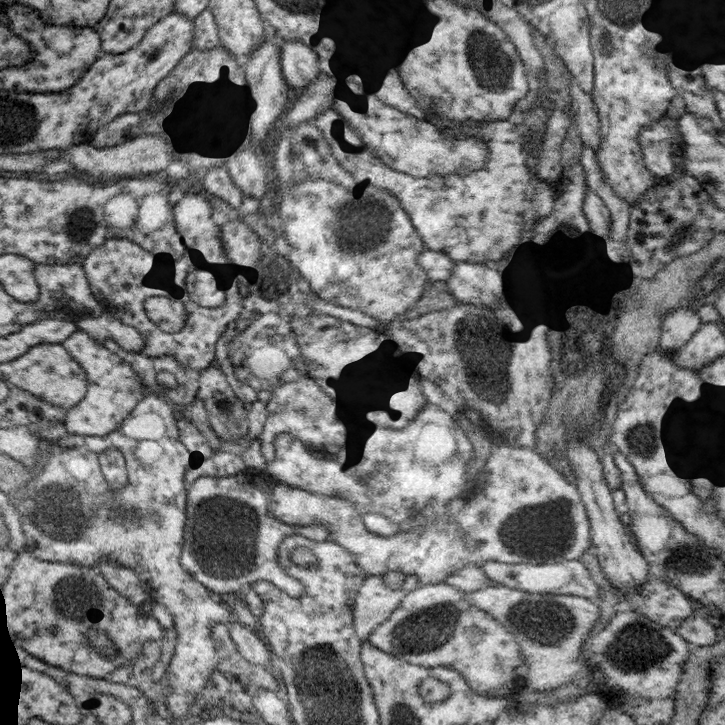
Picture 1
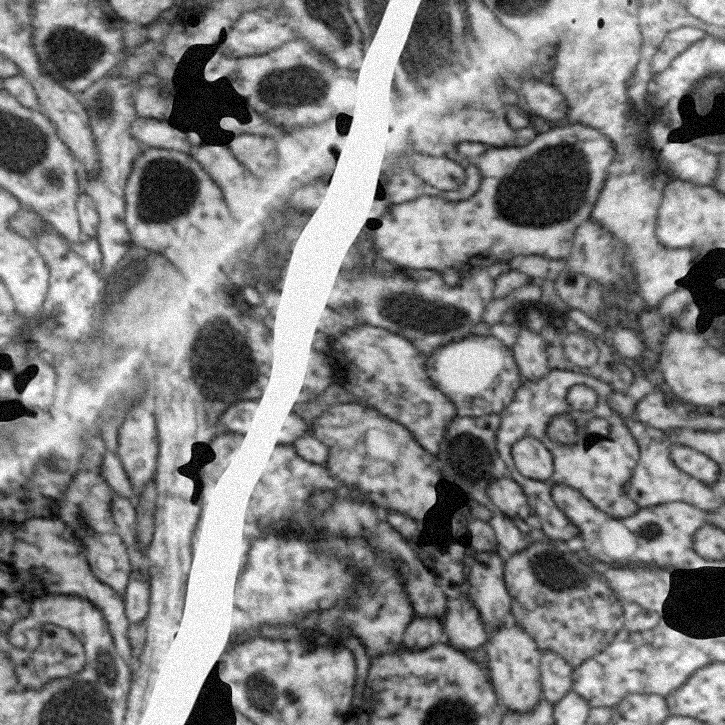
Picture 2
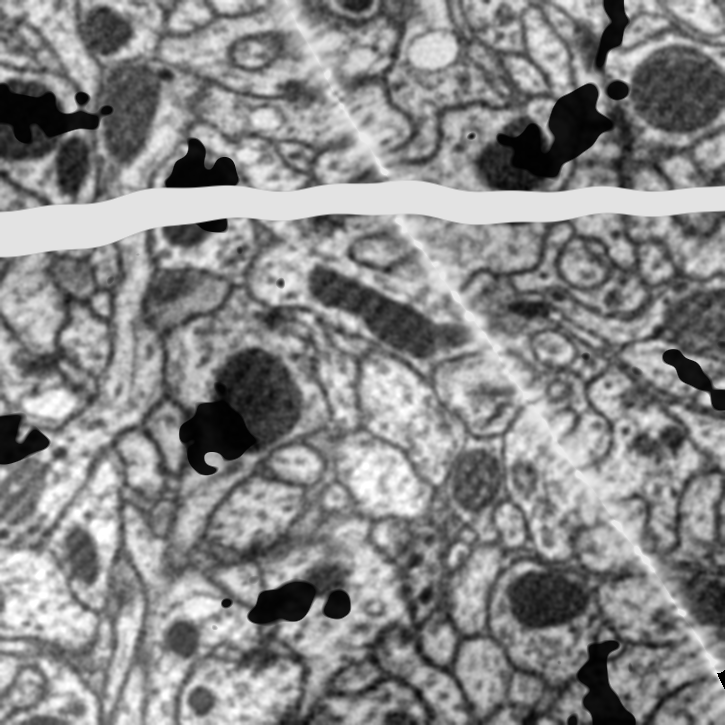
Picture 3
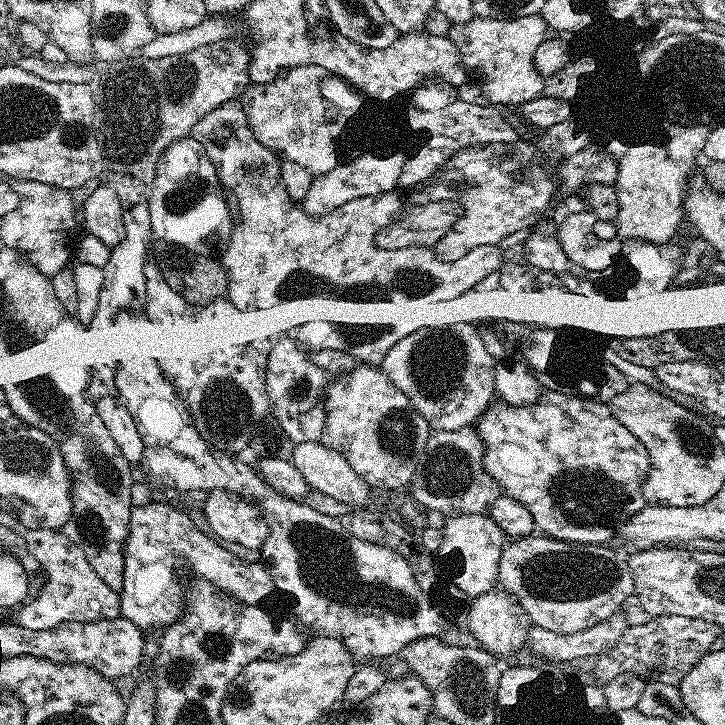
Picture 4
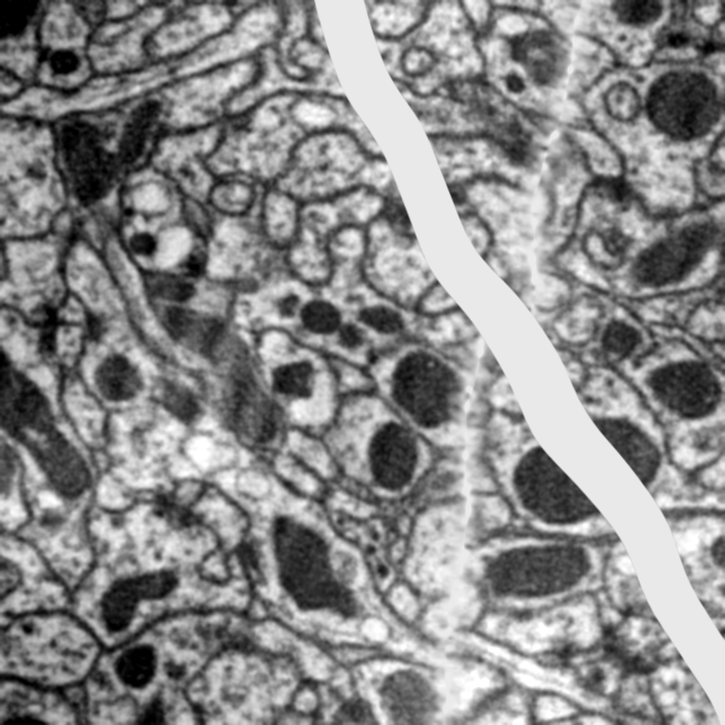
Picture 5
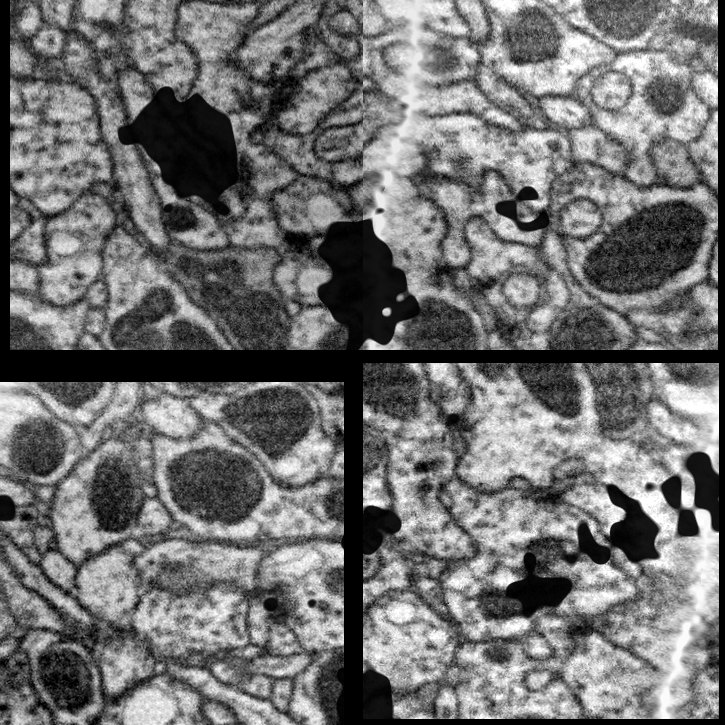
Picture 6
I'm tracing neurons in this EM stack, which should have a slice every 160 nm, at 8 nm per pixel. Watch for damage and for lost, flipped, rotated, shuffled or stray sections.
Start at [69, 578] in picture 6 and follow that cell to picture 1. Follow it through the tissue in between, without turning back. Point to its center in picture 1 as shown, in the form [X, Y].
[298, 63]

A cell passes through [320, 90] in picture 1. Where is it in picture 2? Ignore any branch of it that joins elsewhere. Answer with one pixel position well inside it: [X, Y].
[423, 633]

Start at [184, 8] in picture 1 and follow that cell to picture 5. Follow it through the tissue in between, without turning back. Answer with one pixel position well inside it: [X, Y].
[548, 708]

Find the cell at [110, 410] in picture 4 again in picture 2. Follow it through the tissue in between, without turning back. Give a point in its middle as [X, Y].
[138, 441]

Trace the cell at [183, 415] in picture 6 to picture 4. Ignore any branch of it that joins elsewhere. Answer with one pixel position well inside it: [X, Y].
[516, 382]

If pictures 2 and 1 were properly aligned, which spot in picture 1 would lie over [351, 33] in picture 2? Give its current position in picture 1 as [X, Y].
[374, 699]

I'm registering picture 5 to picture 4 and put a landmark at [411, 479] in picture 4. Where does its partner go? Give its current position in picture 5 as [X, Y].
[399, 489]

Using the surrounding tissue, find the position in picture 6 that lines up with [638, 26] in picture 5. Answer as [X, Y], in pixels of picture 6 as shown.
[624, 16]

